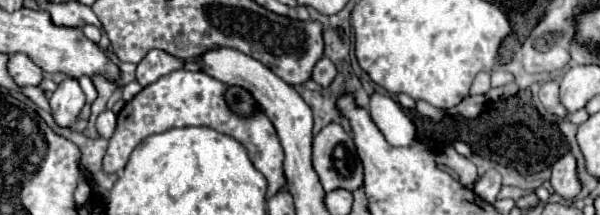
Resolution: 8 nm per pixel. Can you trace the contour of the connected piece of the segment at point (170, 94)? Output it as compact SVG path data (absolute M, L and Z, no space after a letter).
M178 69L174 73L168 73L160 77L156 83L146 85L132 101L124 105L124 109L118 113L118 127L110 139L110 151L104 155L102 171L104 173L120 173L134 147L154 135L164 133L172 127L188 127L188 125L206 125L218 133L230 135L236 141L240 141L250 155L252 165L266 177L268 181L268 199L274 197L278 191L286 191L286 177L282 171L282 145L278 143L278 135L274 131L272 121L258 109L254 109L250 115L236 115L230 111L224 93L228 85L216 81L214 77L202 73L202 71L184 71Z

